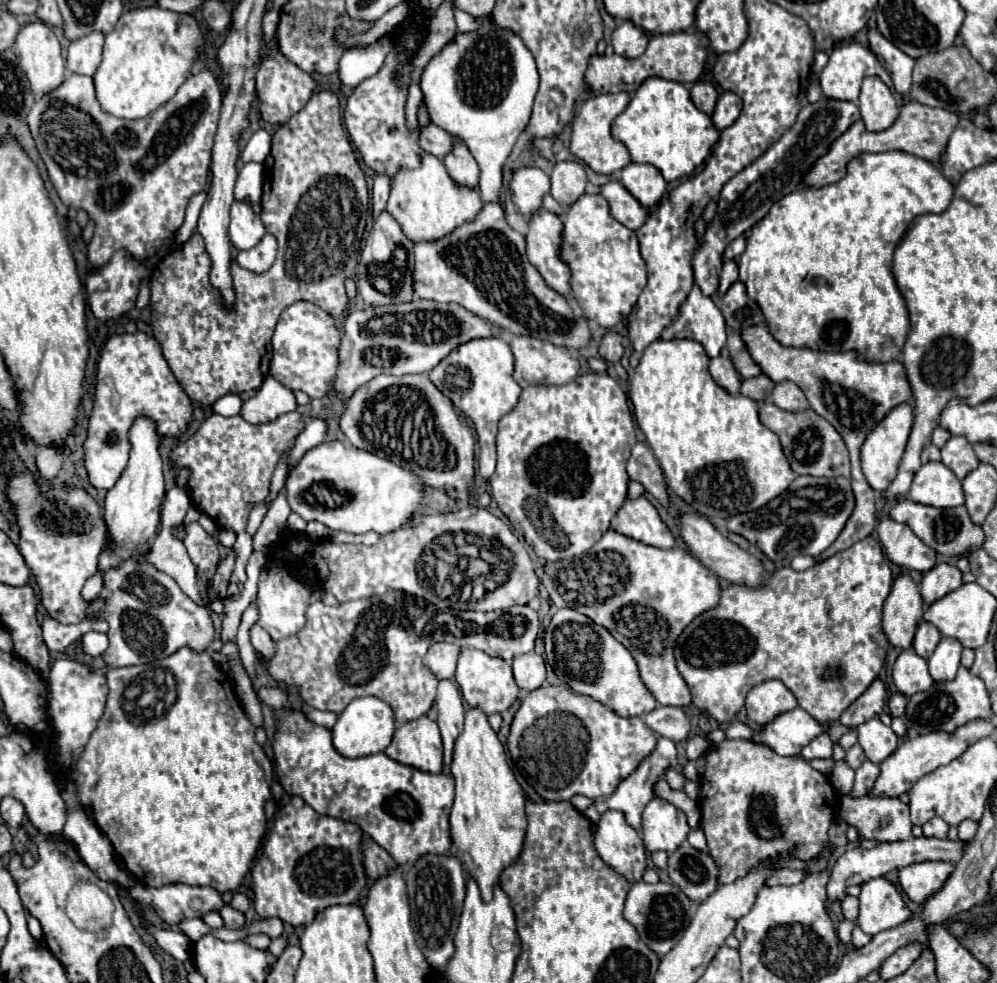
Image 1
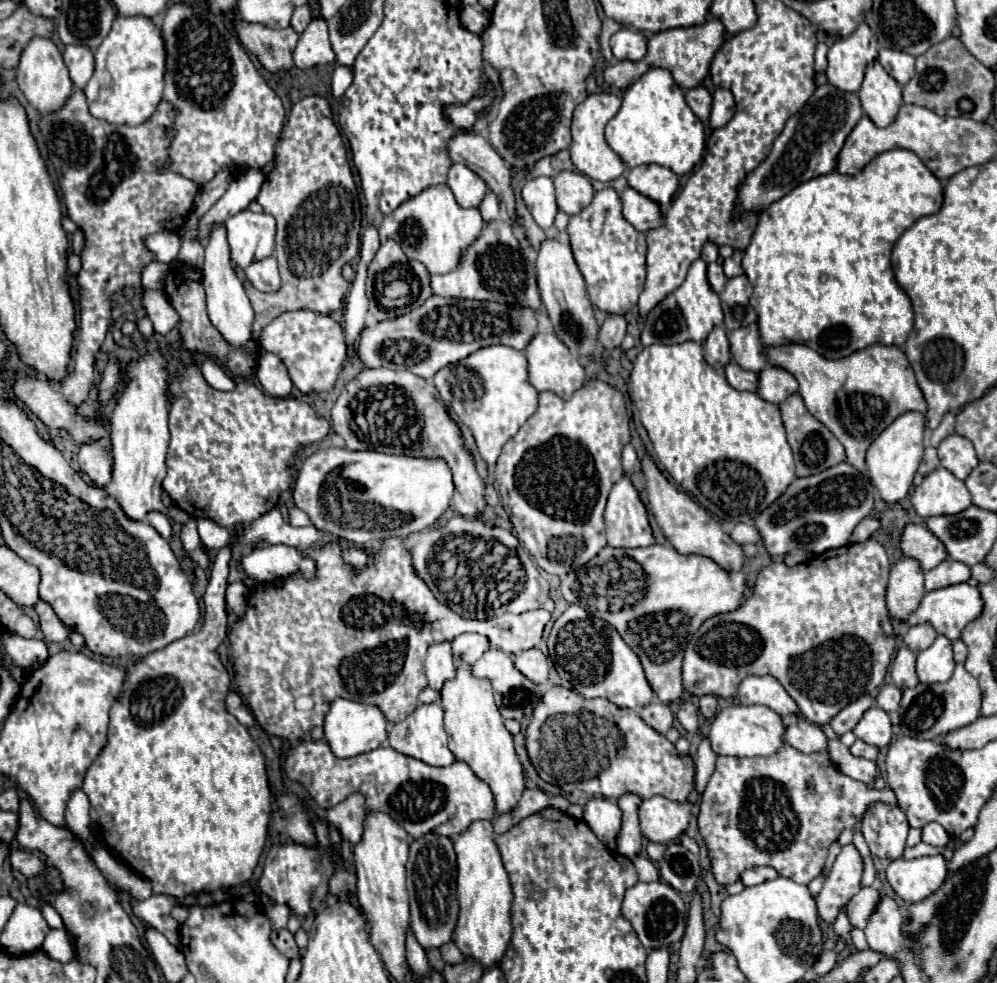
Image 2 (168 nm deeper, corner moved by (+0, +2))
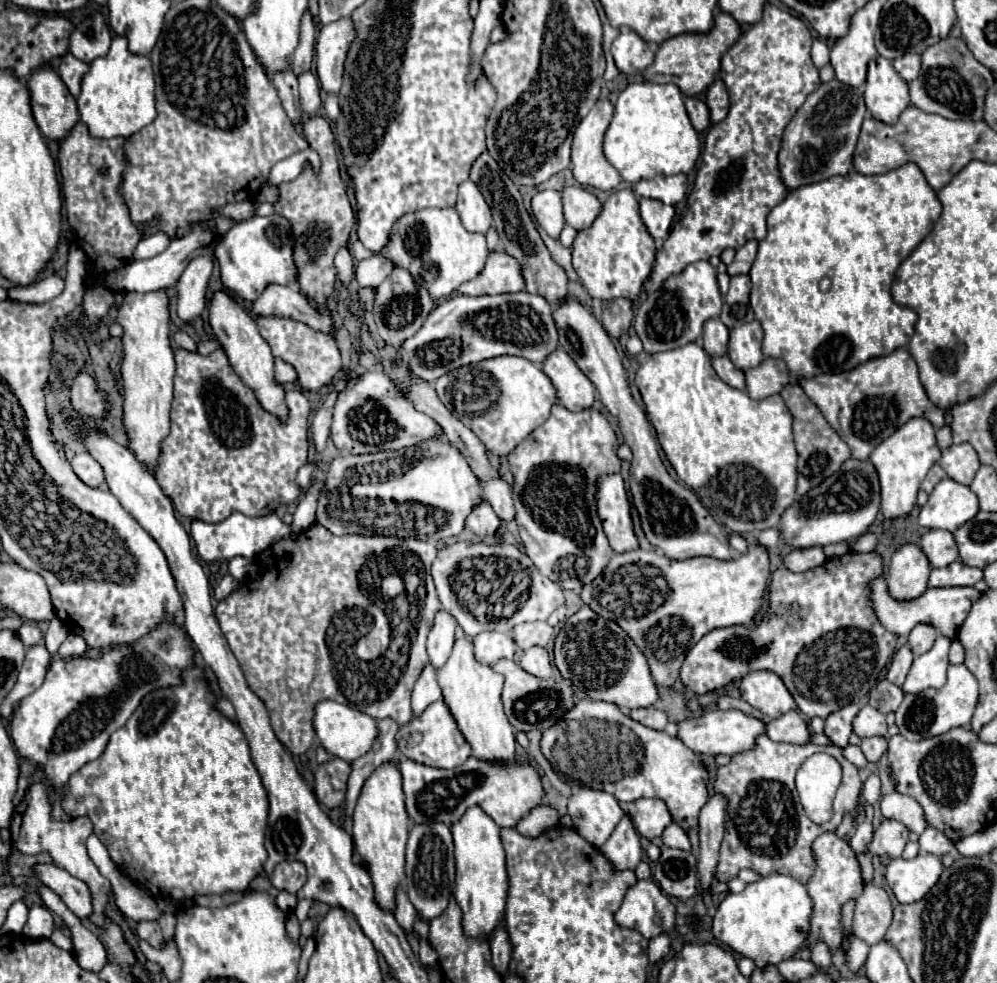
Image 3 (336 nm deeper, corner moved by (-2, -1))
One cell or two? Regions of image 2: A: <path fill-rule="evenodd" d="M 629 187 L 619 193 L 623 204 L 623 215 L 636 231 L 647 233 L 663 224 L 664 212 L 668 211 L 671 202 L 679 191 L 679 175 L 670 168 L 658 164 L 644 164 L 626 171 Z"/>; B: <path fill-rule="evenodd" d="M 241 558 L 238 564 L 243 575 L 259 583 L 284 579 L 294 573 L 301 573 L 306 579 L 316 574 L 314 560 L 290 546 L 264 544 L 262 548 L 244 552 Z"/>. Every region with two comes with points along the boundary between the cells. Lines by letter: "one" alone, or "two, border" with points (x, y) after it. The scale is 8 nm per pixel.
A: two, border (629, 187), (653, 199), (663, 212)
B: one

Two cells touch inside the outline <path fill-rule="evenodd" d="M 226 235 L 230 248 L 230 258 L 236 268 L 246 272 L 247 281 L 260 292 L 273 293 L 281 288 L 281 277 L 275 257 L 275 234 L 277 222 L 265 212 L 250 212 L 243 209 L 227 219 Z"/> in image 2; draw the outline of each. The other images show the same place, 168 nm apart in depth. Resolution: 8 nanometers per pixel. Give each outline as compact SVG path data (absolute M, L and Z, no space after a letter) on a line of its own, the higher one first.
M243 209L227 219L225 227L230 258L236 268L245 271L249 264L275 255L277 222L272 215Z
M275 255L248 265L245 268L247 281L260 292L273 293L281 288L281 277Z

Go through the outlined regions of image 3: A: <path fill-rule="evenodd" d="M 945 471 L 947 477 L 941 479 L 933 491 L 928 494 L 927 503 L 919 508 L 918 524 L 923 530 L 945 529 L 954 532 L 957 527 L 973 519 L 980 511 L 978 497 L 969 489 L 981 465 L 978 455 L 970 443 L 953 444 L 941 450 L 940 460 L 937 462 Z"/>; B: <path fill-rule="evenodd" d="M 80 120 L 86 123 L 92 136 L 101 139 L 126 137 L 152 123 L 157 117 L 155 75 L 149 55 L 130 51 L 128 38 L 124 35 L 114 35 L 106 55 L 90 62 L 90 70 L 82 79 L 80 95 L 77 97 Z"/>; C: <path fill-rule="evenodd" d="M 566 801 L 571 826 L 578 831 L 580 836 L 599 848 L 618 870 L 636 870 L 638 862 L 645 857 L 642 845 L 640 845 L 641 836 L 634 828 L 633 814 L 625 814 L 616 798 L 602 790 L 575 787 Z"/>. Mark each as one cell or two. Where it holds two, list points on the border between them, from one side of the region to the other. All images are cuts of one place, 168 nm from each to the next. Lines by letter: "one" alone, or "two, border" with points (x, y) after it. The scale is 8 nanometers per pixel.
A: two, border (947, 476), (958, 482), (968, 486)
B: one
C: two, border (624, 813), (609, 837), (599, 848)

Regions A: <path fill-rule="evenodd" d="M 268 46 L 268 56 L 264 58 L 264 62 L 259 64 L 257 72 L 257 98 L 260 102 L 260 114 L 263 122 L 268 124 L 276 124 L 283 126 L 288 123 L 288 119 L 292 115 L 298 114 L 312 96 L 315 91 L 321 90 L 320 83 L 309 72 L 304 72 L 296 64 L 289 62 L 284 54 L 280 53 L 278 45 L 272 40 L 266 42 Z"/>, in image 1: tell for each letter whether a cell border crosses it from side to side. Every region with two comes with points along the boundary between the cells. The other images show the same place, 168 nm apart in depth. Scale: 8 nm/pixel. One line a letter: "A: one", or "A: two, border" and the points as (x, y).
A: one

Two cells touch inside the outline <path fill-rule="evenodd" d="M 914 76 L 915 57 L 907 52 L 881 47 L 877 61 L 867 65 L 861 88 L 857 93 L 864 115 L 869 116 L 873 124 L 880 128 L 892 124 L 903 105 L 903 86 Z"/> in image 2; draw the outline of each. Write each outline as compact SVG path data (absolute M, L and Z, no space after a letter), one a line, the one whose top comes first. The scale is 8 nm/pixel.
M881 47L877 61L901 87L915 76L915 57L907 52Z
M879 61L867 65L857 96L864 115L869 116L873 124L880 128L892 124L903 105L903 87Z

